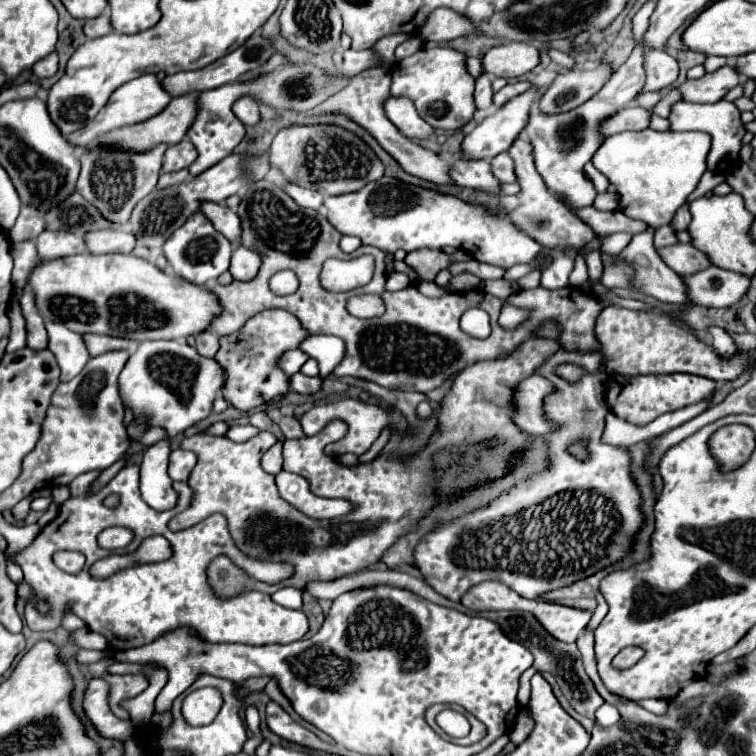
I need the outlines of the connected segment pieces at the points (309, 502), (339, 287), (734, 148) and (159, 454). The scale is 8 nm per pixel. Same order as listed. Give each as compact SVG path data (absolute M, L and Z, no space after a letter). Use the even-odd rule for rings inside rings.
M281 471L275 479L277 479L279 495L311 517L323 517L323 519L341 517L351 509L351 505L347 501L315 497L309 489L309 481L301 475Z
M361 255L349 261L329 259L321 271L321 285L329 291L351 291L363 287L371 281L375 271L375 259L371 255Z
M677 101L671 109L669 115L669 129L671 131L703 131L711 135L711 149L707 155L707 171L721 173L721 163L727 161L729 165L737 163L737 153L741 149L741 137L745 135L743 123L739 119L739 109L729 103L729 101L717 101L709 105L701 103L687 103L687 101Z
M163 439L145 451L141 461L141 495L155 511L173 509L177 499L177 491L171 487L171 479L167 475L169 451L169 443Z

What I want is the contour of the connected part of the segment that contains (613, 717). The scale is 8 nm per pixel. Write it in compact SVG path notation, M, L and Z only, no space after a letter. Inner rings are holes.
M605 703L599 711L597 711L597 721L603 725L603 727L611 727L615 723L621 721L621 715L619 715L619 709L615 705L609 705Z

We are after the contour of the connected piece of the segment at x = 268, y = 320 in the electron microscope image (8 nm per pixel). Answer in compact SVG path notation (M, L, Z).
M271 309L257 313L237 333L221 337L221 349L217 351L215 359L227 371L223 397L233 407L241 411L249 411L277 395L285 395L289 391L289 377L281 369L277 369L277 359L283 351L295 349L299 341L303 341L307 335L309 333L301 329L297 317L281 309Z

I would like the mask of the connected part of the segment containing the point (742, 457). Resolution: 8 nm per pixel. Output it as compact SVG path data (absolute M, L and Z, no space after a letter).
M725 425L717 429L709 439L709 451L715 457L719 471L729 473L747 463L755 449L755 435L745 425Z

